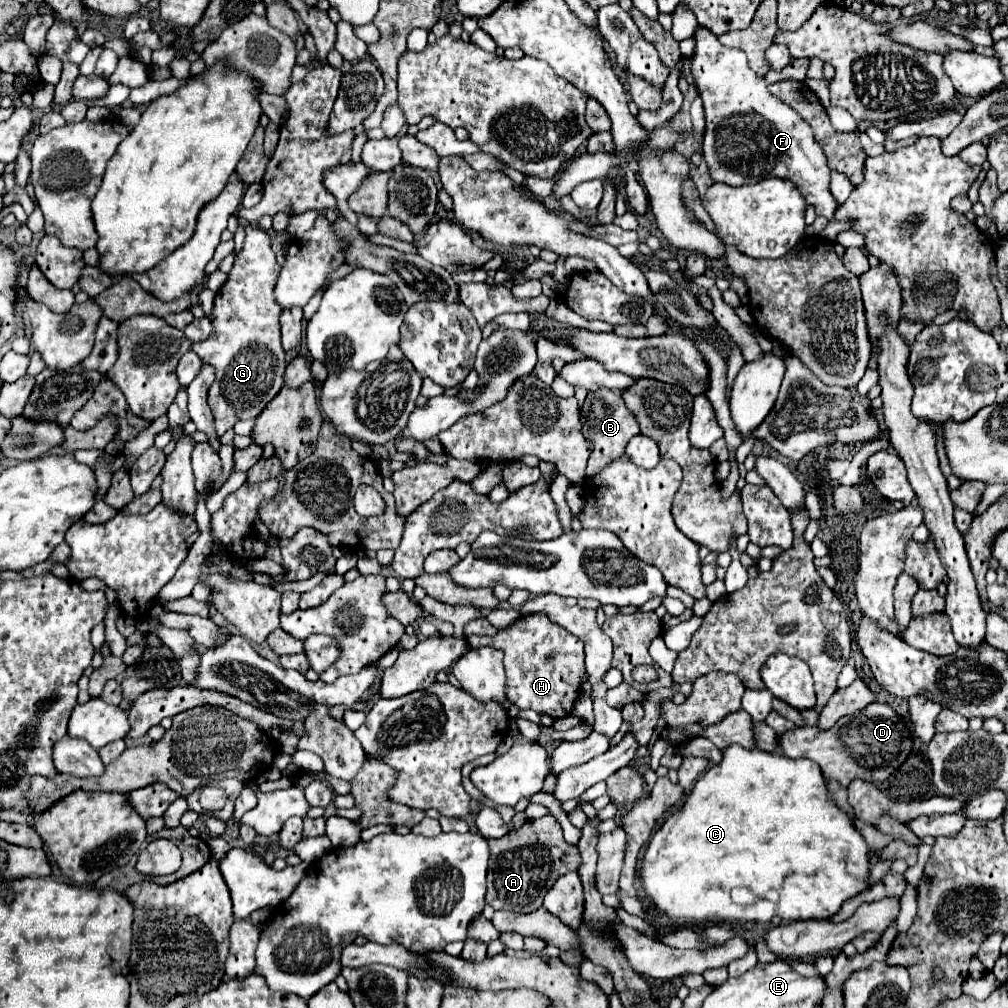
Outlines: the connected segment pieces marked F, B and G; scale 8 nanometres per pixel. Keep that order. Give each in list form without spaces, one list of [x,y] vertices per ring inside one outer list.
[[[698,27],[694,39],[696,51],[692,55],[692,77],[706,111],[704,161],[712,181],[740,187],[766,177],[788,179],[798,185],[804,199],[816,209],[816,215],[832,221],[838,203],[828,189],[830,169],[824,151],[816,143],[810,125],[792,107],[768,91],[768,83],[776,81],[778,75],[774,71],[764,77],[754,73],[748,67],[746,53],[724,47],[708,29]]]
[[[598,389],[594,393],[588,393],[588,397],[582,405],[582,431],[596,445],[590,453],[590,461],[588,461],[588,469],[586,469],[586,477],[592,477],[594,473],[598,473],[606,465],[610,465],[610,461],[624,455],[628,441],[640,433],[640,427],[638,427],[634,413],[626,407],[622,393],[612,391],[612,389]]]
[[[248,225],[244,245],[236,255],[228,281],[214,297],[214,307],[208,315],[212,333],[206,341],[192,345],[192,351],[216,369],[216,379],[208,391],[208,405],[214,413],[216,433],[220,437],[238,421],[256,419],[282,389],[286,355],[280,345],[278,323],[282,307],[274,297],[278,273],[280,265],[270,249],[270,235]]]

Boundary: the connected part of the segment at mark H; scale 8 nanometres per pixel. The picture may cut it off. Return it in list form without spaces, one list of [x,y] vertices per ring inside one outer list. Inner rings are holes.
[[[534,613],[524,619],[514,621],[510,627],[500,629],[492,637],[466,637],[470,647],[492,645],[506,653],[506,697],[520,709],[534,709],[536,713],[546,713],[554,719],[568,717],[580,697],[582,679],[586,675],[584,667],[584,645],[582,641],[554,625],[546,615]]]

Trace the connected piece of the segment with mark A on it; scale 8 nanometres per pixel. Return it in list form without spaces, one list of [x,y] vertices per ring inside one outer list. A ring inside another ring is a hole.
[[[550,813],[540,819],[528,819],[518,831],[510,831],[502,839],[488,839],[490,847],[490,865],[488,865],[488,893],[486,903],[492,905],[496,911],[516,911],[516,913],[532,913],[534,909],[542,907],[544,895],[556,883],[556,879],[564,873],[576,871],[582,863],[580,851],[576,845],[570,845],[562,837],[562,827]]]

